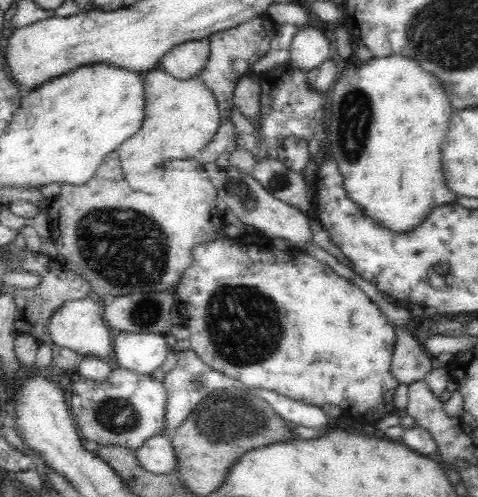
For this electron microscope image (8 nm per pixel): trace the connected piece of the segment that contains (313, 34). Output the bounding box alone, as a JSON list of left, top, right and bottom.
[290,25,330,71]

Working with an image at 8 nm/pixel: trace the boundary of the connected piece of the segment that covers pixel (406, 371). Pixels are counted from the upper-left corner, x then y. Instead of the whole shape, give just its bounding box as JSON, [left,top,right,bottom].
[390,326,436,385]

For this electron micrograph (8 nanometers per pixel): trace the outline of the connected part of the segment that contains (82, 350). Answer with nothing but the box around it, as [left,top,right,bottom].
[48,297,113,361]

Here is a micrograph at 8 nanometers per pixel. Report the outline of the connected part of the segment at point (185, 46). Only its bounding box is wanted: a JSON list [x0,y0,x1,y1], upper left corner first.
[159,37,210,81]

